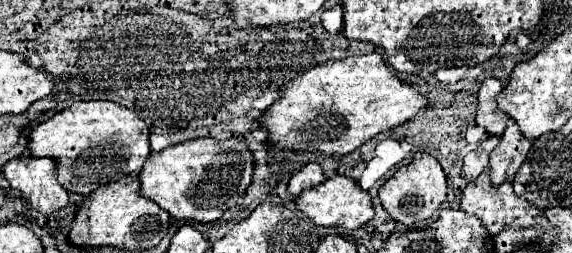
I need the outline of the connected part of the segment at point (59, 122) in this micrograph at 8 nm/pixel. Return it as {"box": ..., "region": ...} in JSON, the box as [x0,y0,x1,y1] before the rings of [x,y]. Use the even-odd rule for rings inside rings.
{"box":[27,100,151,196],"region":[[[103,100],[75,102],[47,122],[37,124],[29,132],[27,146],[33,158],[53,158],[57,162],[59,184],[67,192],[83,196],[123,176],[137,174],[151,154],[147,124],[129,108]]]}

